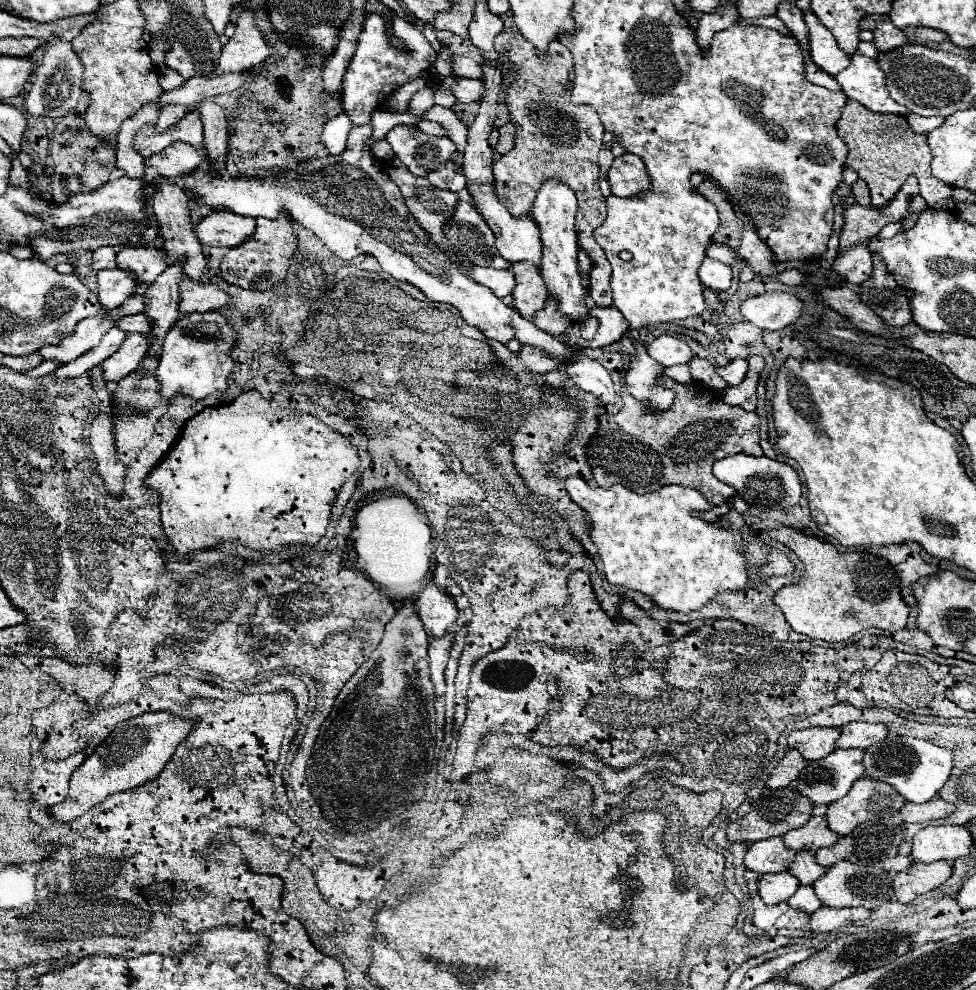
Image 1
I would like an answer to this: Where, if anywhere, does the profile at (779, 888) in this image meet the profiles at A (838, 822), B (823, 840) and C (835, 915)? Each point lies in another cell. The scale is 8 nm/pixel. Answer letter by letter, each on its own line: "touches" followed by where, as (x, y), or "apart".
A: apart
B: apart
C: apart

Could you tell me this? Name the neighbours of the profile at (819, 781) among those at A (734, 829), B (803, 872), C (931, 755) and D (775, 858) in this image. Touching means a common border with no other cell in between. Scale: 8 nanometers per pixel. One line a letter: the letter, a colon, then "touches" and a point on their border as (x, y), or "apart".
A: touches (803, 795)
B: apart
C: touches (862, 763)
D: apart

